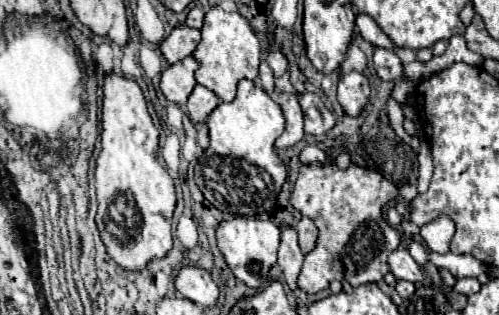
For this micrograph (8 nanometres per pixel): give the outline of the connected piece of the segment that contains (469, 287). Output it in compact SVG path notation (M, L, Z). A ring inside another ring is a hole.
M461 278L453 288L455 288L457 292L469 296L469 294L475 294L475 292L481 288L481 284L479 284L477 278Z

